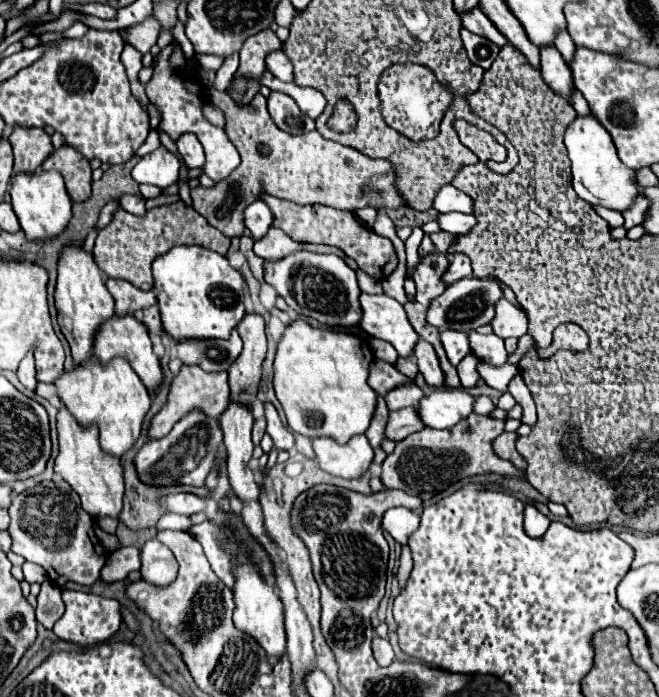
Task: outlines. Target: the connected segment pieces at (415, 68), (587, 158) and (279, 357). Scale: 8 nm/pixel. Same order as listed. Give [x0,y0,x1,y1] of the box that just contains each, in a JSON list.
[[378,63,454,141],[564,115,642,213],[274,319,378,443]]

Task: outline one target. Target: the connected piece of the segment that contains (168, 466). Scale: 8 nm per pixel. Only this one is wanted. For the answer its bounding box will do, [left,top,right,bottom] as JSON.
[134,411,220,485]

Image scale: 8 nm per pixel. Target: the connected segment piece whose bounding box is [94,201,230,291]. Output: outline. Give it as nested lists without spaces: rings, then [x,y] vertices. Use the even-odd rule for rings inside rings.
[[[176,201],[164,207],[154,207],[144,217],[136,217],[124,209],[118,209],[114,213],[114,221],[106,225],[96,237],[94,259],[96,259],[96,265],[108,277],[124,279],[136,285],[138,289],[150,291],[152,289],[152,271],[150,271],[152,261],[176,245],[200,245],[220,255],[226,255],[230,247],[230,239],[222,231],[216,231],[216,227],[208,225],[204,215],[196,215],[196,211],[192,211],[192,207],[186,205],[184,201]]]

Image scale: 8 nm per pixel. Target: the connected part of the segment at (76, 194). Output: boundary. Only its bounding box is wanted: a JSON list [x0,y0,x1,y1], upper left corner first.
[44,145,92,203]

